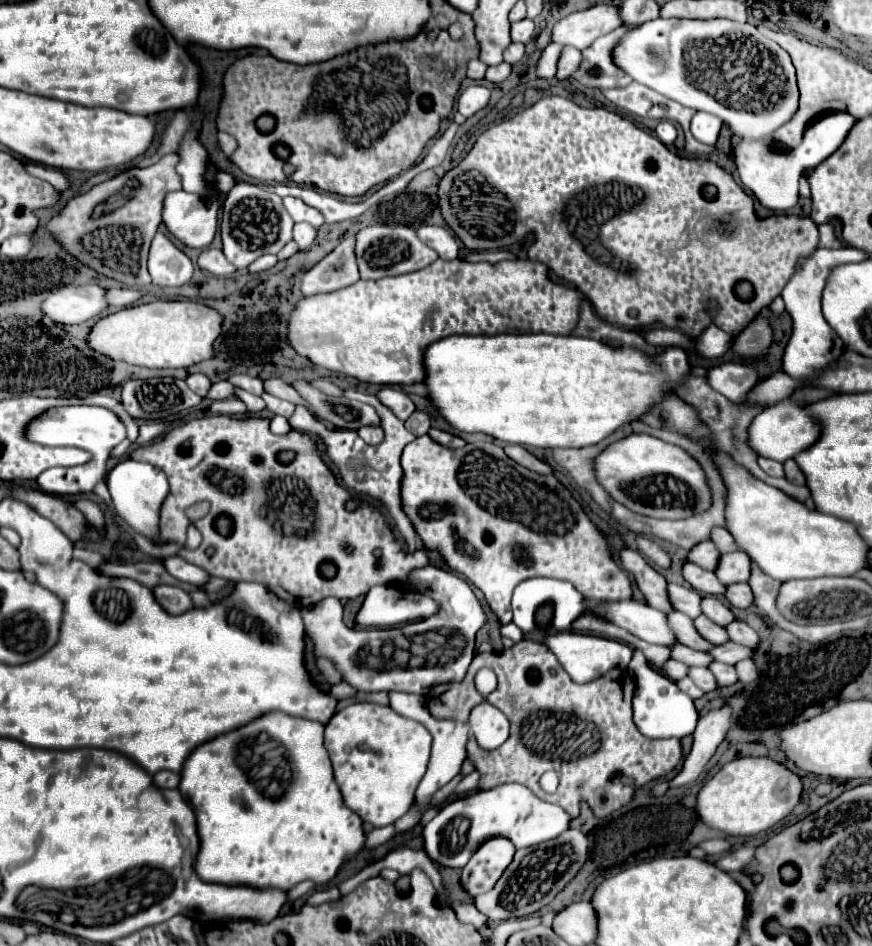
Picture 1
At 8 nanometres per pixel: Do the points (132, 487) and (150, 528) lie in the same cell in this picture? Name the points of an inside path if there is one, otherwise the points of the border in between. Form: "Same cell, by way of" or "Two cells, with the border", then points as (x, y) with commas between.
Same cell, by way of (137, 508)

